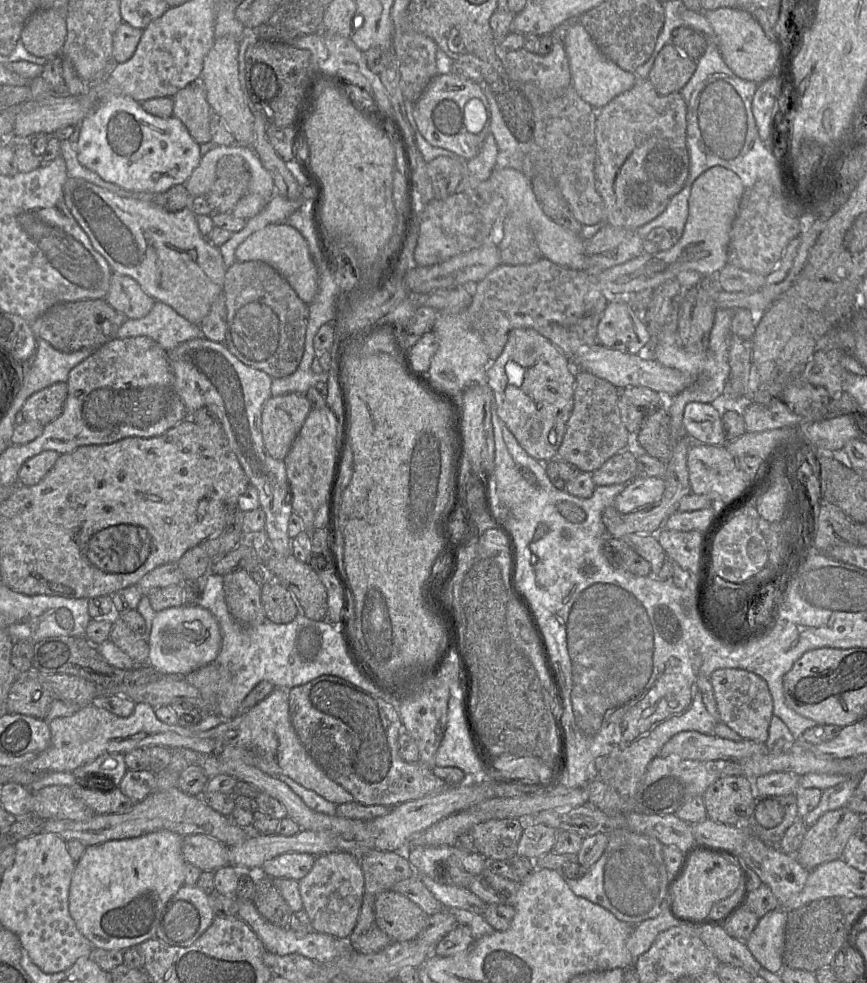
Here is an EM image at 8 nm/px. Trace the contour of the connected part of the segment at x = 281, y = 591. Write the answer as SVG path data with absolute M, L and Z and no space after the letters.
M276 580L261 586L261 602L266 619L277 624L289 623L300 613L290 591Z

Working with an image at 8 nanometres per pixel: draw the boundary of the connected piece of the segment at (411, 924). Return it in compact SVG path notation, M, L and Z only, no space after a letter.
M384 891L374 903L375 921L392 942L413 940L431 915L404 893Z

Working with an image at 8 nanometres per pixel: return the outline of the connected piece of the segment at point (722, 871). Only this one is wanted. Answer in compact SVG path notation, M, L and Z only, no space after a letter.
M698 849L693 852L681 879L673 887L673 906L684 917L705 918L720 901L730 897L741 883L739 865L729 856Z

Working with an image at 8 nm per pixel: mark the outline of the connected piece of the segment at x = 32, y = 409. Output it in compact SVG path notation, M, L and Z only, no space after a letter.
M57 382L35 392L21 409L24 421L48 425L61 415L67 396L66 382Z

